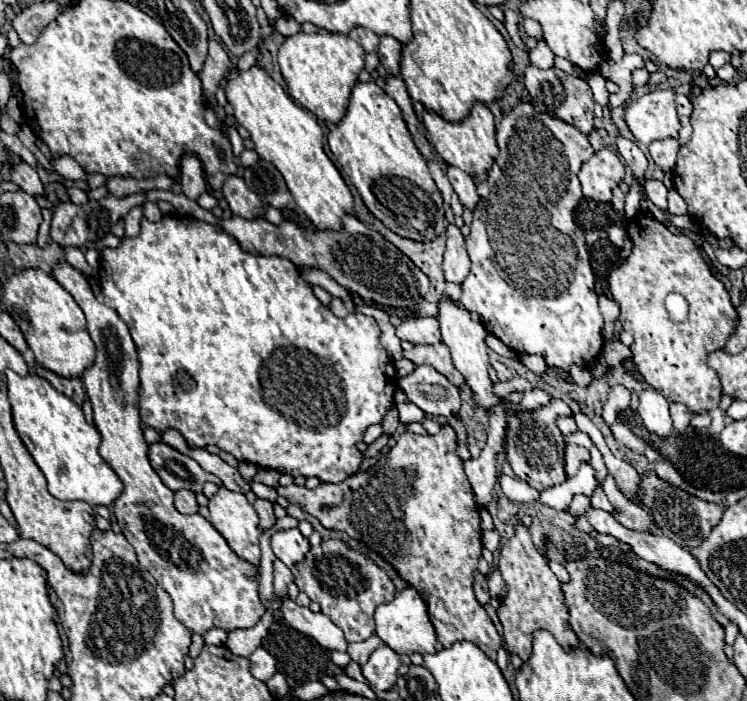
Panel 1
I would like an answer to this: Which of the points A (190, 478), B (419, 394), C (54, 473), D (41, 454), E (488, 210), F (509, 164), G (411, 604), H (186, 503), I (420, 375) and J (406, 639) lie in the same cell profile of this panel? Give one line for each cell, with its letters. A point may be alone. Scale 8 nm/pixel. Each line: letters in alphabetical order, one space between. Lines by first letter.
A
B I
C D
E F
G J
H

